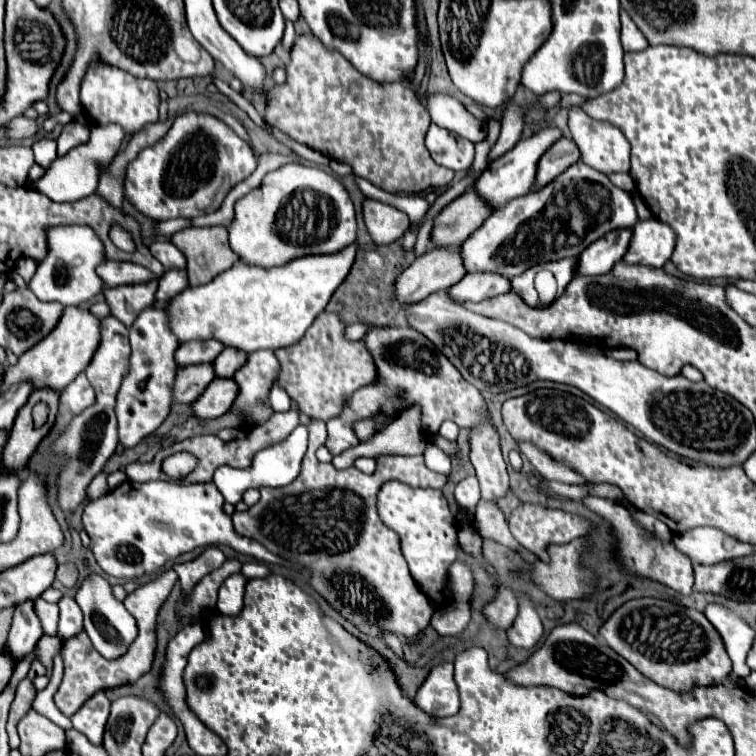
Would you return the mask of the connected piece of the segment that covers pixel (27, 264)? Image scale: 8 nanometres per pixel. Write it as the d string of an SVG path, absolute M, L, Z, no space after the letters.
M21 257L19 261L17 261L17 273L25 279L25 281L29 281L33 275L35 275L35 269L37 269L37 263L33 261L33 259L29 259L29 257Z

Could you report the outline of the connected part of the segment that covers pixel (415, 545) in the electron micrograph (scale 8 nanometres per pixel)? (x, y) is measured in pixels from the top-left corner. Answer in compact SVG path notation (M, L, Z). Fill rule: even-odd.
M399 481L385 483L379 491L377 509L381 521L399 533L401 549L409 563L411 577L415 583L429 581L429 587L421 587L437 605L451 603L451 593L447 589L447 567L457 557L457 523L449 511L449 505L439 489L415 489Z

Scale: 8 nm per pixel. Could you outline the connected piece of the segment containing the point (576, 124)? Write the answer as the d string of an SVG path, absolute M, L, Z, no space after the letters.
M579 107L569 111L569 129L581 151L581 161L601 173L627 173L629 143L611 123L595 123Z

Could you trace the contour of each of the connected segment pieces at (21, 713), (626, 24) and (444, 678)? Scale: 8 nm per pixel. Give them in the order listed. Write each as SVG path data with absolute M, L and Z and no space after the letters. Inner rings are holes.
M26 676L20 681L17 687L15 699L11 704L6 725L11 750L19 747L20 738L16 726L32 707L32 702L35 697L36 694L32 681Z
M621 11L621 45L625 51L641 51L649 45L633 19L627 15L627 11Z
M453 663L431 667L427 679L415 695L415 703L435 717L449 717L459 711L459 689L453 679Z

